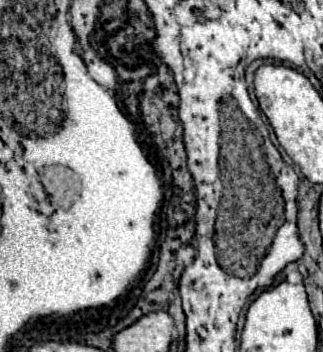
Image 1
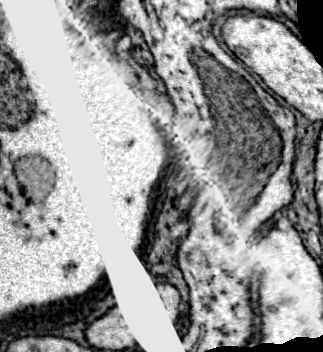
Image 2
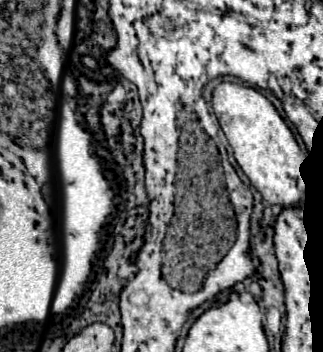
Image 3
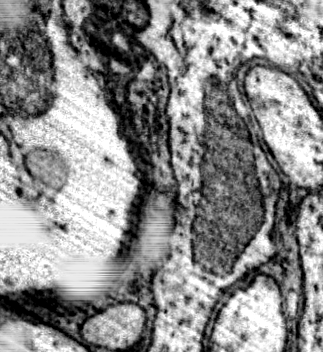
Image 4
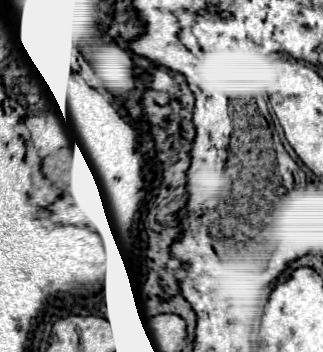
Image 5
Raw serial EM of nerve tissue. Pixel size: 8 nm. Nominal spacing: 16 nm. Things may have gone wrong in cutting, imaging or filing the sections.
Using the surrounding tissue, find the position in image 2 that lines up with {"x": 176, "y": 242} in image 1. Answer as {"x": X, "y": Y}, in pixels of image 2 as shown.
{"x": 172, "y": 215}

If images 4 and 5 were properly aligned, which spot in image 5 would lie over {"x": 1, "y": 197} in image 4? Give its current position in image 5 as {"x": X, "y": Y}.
{"x": 10, "y": 206}

